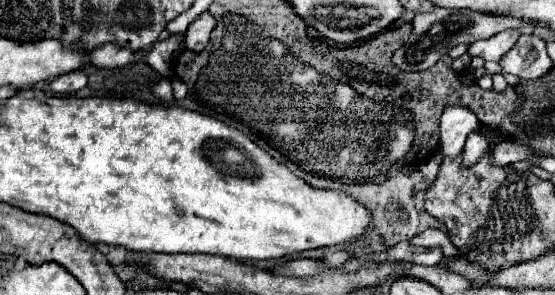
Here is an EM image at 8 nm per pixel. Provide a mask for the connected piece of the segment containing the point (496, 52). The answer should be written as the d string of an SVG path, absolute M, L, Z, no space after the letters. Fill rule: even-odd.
M503 30L487 40L473 42L469 46L469 54L479 56L483 60L501 60L501 56L505 56L513 48L519 36L521 36L519 30Z

